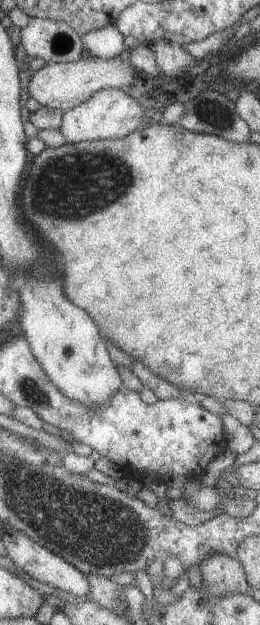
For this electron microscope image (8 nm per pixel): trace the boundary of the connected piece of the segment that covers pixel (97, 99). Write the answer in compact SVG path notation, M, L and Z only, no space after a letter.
M105 88L96 91L90 99L76 105L73 109L62 112L61 125L58 131L62 133L67 143L77 143L91 140L121 139L140 130L145 126L142 107L136 99L132 99L124 90Z

